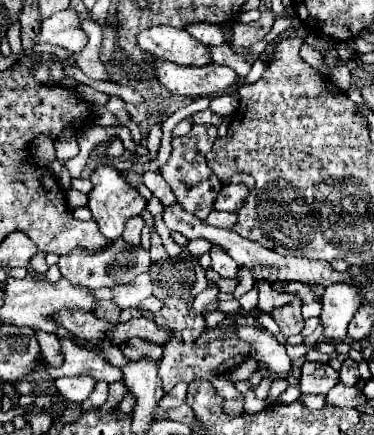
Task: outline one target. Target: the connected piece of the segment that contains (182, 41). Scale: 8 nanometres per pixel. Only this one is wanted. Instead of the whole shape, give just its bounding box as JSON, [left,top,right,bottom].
[136,26,210,66]

